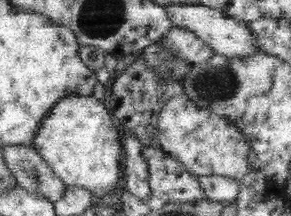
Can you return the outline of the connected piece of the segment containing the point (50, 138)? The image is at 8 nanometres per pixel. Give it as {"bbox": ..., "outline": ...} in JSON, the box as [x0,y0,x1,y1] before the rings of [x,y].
{"bbox":[30,93,122,198],"outline":[[[93,93],[65,95],[53,103],[53,108],[34,130],[30,142],[66,185],[93,189],[96,198],[111,190],[119,178],[122,145],[106,104]]]}

